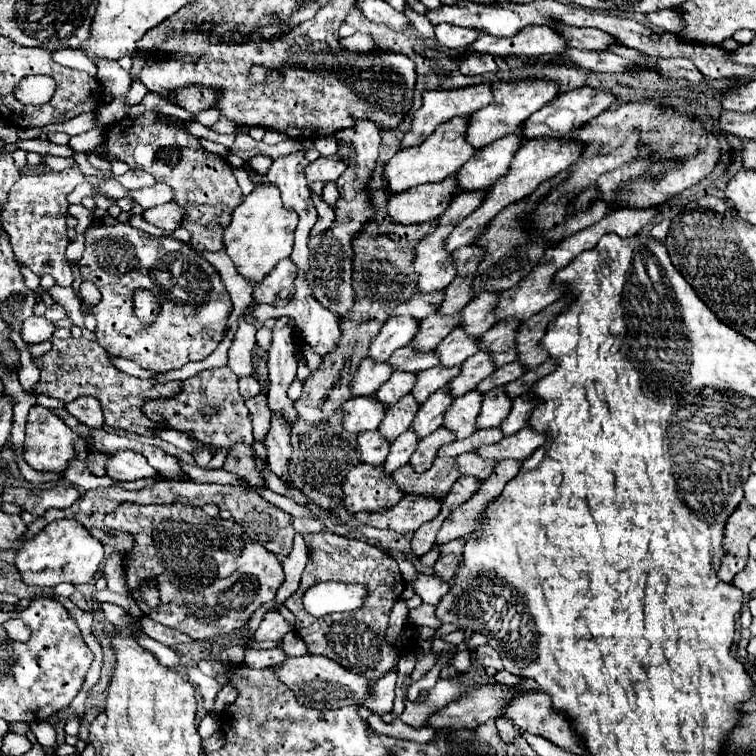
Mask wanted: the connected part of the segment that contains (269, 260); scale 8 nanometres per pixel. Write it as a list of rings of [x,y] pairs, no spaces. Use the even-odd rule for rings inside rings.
[[[273,184],[257,186],[233,212],[231,224],[223,232],[223,244],[227,256],[233,260],[237,272],[249,280],[263,280],[269,270],[291,254],[293,232],[297,226],[297,214],[281,204],[279,190]]]

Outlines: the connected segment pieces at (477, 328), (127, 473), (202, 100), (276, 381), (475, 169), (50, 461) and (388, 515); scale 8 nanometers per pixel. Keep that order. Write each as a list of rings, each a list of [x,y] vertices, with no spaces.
[[[485,292],[481,294],[479,298],[473,298],[461,312],[461,322],[459,322],[459,328],[465,330],[467,334],[471,336],[479,336],[483,334],[487,328],[491,328],[497,320],[493,318],[493,308],[495,308],[495,300],[497,300],[497,294],[491,294],[491,292]]]
[[[117,450],[107,462],[107,476],[113,480],[139,480],[157,476],[157,470],[151,468],[139,452]]]
[[[187,86],[183,92],[177,94],[177,100],[175,104],[183,106],[185,110],[189,112],[201,112],[201,110],[207,110],[207,106],[213,102],[213,90],[205,90],[201,86]]]
[[[289,316],[277,318],[271,330],[271,346],[269,346],[269,408],[273,412],[283,412],[289,422],[295,420],[293,402],[287,398],[287,388],[297,374],[297,360],[293,358],[293,336],[291,330],[295,320]]]
[[[507,134],[495,140],[495,144],[479,148],[479,152],[469,160],[469,164],[463,164],[463,168],[459,168],[459,172],[455,174],[455,178],[459,180],[459,190],[485,190],[499,176],[507,174],[511,158],[521,146],[521,140],[521,134]]]
[[[35,404],[29,410],[29,418],[27,418],[27,436],[25,436],[25,446],[23,446],[23,450],[25,450],[23,458],[27,460],[27,464],[31,468],[35,468],[39,472],[55,472],[55,474],[63,476],[69,462],[77,458],[73,442],[79,438],[81,436],[73,428],[69,428],[53,410]]]
[[[403,496],[399,504],[385,512],[359,512],[359,516],[355,518],[373,528],[389,528],[399,534],[413,534],[421,524],[433,520],[439,514],[439,506],[441,502],[433,498]]]

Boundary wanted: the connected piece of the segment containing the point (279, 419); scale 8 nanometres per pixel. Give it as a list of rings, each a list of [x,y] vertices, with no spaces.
[[[271,412],[271,428],[269,428],[269,432],[267,432],[267,436],[265,436],[265,446],[267,446],[267,462],[269,462],[269,468],[271,468],[271,472],[275,472],[279,478],[283,478],[287,484],[291,484],[289,482],[289,478],[287,478],[287,462],[289,462],[289,456],[291,456],[291,444],[289,444],[289,428],[287,428],[287,424],[283,424],[283,416],[275,416],[273,412]]]

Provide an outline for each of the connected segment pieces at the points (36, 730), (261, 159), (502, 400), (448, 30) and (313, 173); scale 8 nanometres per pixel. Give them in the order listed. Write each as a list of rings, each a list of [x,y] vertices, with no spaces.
[[[47,720],[31,724],[31,732],[35,734],[35,738],[37,738],[39,744],[53,746],[53,742],[55,742],[55,730],[53,730],[53,726]]]
[[[255,156],[255,158],[251,158],[247,164],[255,170],[255,172],[259,172],[259,174],[265,174],[267,170],[269,170],[269,166],[271,166],[271,158],[269,156]]]
[[[493,388],[483,394],[483,404],[479,410],[479,430],[499,426],[511,410],[511,400],[505,394],[505,388]]]
[[[439,24],[439,26],[435,26],[435,36],[437,36],[437,42],[441,46],[457,50],[457,48],[471,46],[479,38],[479,32],[471,32],[471,28]]]
[[[319,156],[315,162],[311,162],[305,168],[305,178],[309,182],[313,182],[313,180],[323,180],[323,182],[337,180],[345,168],[347,168],[347,164],[339,156]]]

